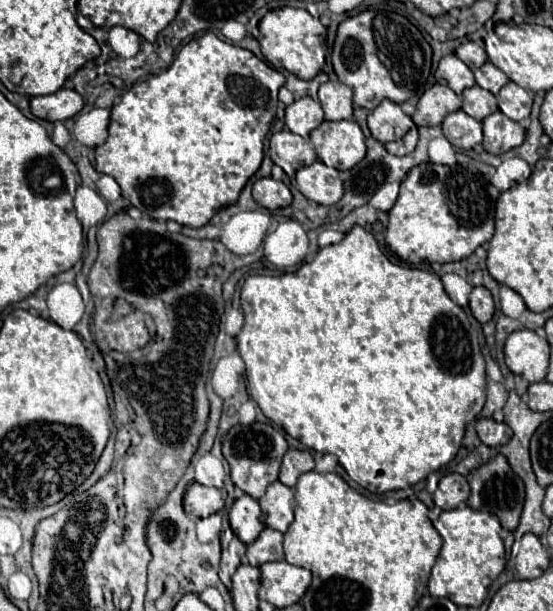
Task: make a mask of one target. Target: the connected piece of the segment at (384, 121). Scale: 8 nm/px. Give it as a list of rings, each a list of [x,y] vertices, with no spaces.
[[[383,100],[373,112],[369,112],[367,122],[369,122],[371,136],[383,144],[399,138],[397,128],[399,134],[405,134],[413,126],[413,120],[401,110],[399,104],[391,100]]]

